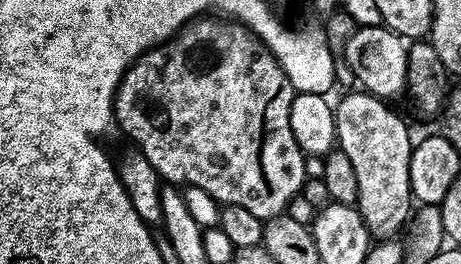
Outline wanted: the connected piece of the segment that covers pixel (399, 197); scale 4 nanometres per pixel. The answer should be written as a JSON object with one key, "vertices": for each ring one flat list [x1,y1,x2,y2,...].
{"vertices":[[368,116,361,124,354,118,348,119,345,124,343,121,340,148,350,157,350,164,357,173,359,200,356,207,366,226,370,221,399,221,407,225,414,206,409,170,413,145,414,140,410,138,405,122,398,116]]}

